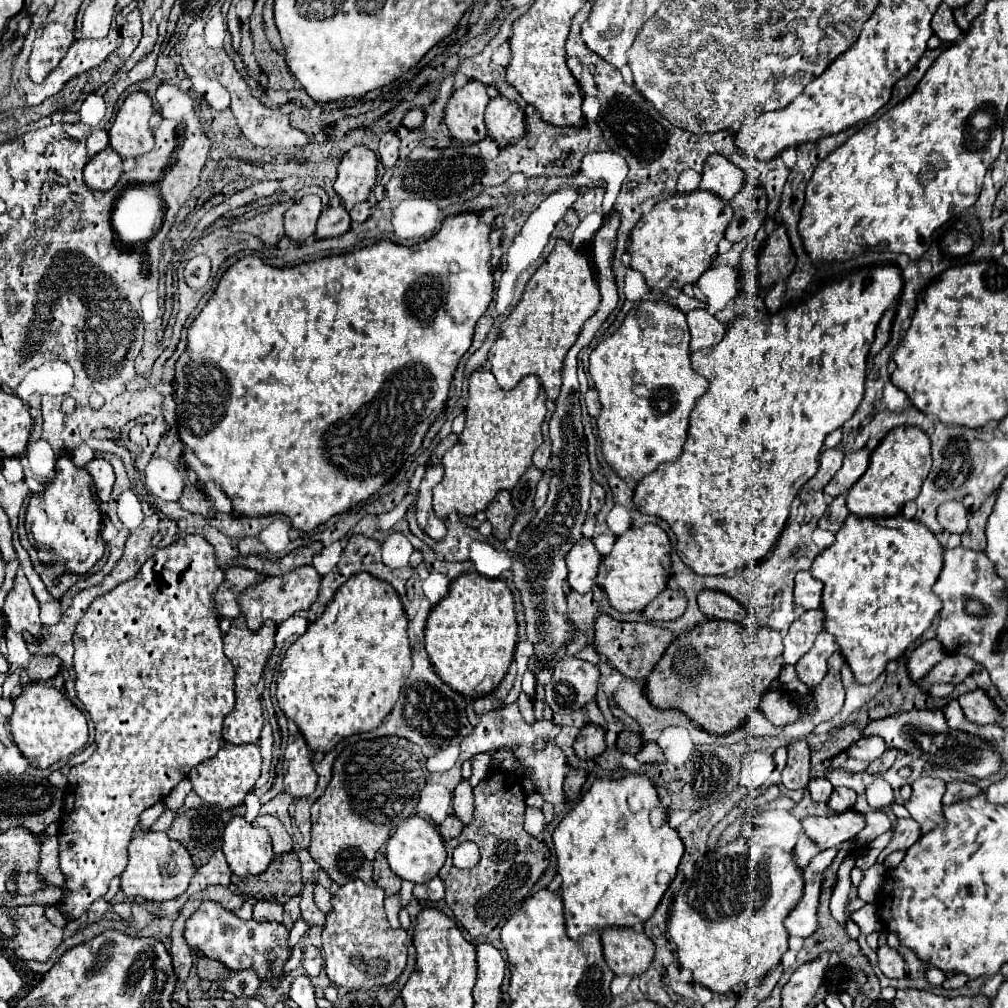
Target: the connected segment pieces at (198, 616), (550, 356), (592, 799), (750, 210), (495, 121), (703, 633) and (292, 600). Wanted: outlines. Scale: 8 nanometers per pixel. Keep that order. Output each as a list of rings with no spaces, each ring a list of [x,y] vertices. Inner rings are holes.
[[[188,535],[178,539],[176,543],[158,549],[136,573],[132,581],[122,583],[114,591],[98,597],[92,601],[84,617],[80,619],[76,631],[74,631],[74,673],[76,673],[76,693],[78,699],[84,703],[84,709],[88,711],[94,729],[96,729],[96,751],[86,763],[80,763],[70,769],[68,773],[68,789],[66,789],[66,803],[64,803],[64,813],[60,817],[60,869],[68,877],[64,885],[64,895],[62,895],[62,909],[70,919],[78,919],[92,901],[98,897],[104,897],[108,891],[108,883],[124,871],[124,865],[128,861],[128,841],[132,841],[132,833],[138,825],[138,817],[144,809],[160,803],[188,773],[194,769],[194,765],[202,763],[204,759],[210,759],[218,753],[218,749],[224,745],[222,739],[222,721],[234,707],[234,665],[228,661],[222,649],[222,631],[220,631],[220,621],[216,617],[216,607],[214,607],[214,593],[222,585],[224,573],[218,565],[216,553],[208,541],[200,535]]]
[[[556,239],[552,253],[528,281],[516,309],[498,327],[498,337],[490,349],[490,371],[502,389],[512,389],[522,377],[536,375],[542,379],[546,395],[556,399],[560,393],[562,361],[574,345],[582,325],[590,319],[600,303],[600,291],[594,271],[584,253],[572,249],[564,239]]]
[[[646,775],[596,779],[552,837],[562,875],[566,931],[572,939],[588,929],[644,923],[672,883],[684,853],[678,831],[668,825],[668,809]]]
[[[744,183],[740,187],[740,191],[734,195],[734,199],[730,201],[732,209],[734,209],[734,217],[726,229],[726,239],[732,243],[738,241],[752,241],[754,235],[758,233],[758,229],[764,225],[766,221],[766,193],[760,187],[752,187],[750,183]]]
[[[498,95],[486,107],[486,127],[488,135],[500,147],[516,143],[526,135],[524,111],[520,105],[516,105],[516,101],[508,101],[506,97]]]
[[[704,621],[686,637],[676,637],[672,641],[646,679],[646,697],[660,709],[676,707],[684,711],[708,733],[730,733],[760,707],[766,689],[784,665],[780,637],[778,641],[776,637],[768,637],[766,641],[770,643],[758,647],[760,631],[750,633],[732,621]]]
[[[304,565],[280,577],[268,577],[260,585],[248,587],[248,591],[240,597],[240,607],[248,619],[248,627],[252,631],[258,631],[266,619],[272,619],[274,623],[282,623],[290,615],[308,609],[318,599],[318,589],[320,589],[320,575],[312,565]]]

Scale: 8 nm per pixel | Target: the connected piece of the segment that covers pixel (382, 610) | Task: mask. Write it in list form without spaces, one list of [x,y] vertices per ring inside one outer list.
[[[356,573],[336,591],[322,617],[310,623],[306,633],[290,645],[280,663],[276,699],[286,717],[296,721],[312,751],[326,753],[344,737],[372,731],[392,711],[412,669],[406,623],[408,617],[400,605],[400,597],[388,583],[372,577],[370,573]]]

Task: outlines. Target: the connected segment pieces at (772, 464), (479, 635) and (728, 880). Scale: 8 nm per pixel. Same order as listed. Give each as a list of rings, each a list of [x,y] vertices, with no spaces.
[[[876,265],[876,267],[864,267],[850,275],[846,275],[838,283],[828,283],[822,287],[822,291],[814,293],[810,299],[802,301],[800,305],[792,305],[788,309],[780,309],[776,313],[770,313],[768,317],[756,317],[752,315],[740,315],[736,317],[728,329],[724,339],[708,349],[700,349],[690,355],[692,367],[704,375],[710,381],[708,391],[696,401],[696,407],[690,413],[690,429],[688,429],[688,441],[684,445],[684,451],[678,461],[662,463],[656,471],[648,473],[634,489],[634,503],[640,511],[658,515],[668,521],[672,531],[678,537],[678,555],[680,559],[698,575],[726,575],[738,567],[750,567],[756,565],[762,557],[770,553],[774,547],[786,519],[792,507],[794,497],[798,495],[800,487],[816,473],[818,469],[818,455],[822,451],[824,439],[830,431],[840,429],[858,409],[862,395],[864,395],[864,381],[868,373],[868,349],[874,341],[876,325],[882,317],[882,313],[900,297],[902,293],[902,277],[900,271],[894,265]]]
[[[478,571],[456,577],[450,583],[448,597],[432,607],[426,621],[426,651],[436,673],[446,685],[468,697],[487,695],[494,690],[512,663],[516,643],[518,623],[512,591],[506,581],[488,579]]]
[[[744,837],[712,849],[694,865],[668,919],[666,937],[676,943],[680,967],[690,969],[694,981],[714,993],[762,979],[788,949],[784,917],[796,907],[802,891],[802,869],[788,851],[776,849],[768,859],[752,861]]]

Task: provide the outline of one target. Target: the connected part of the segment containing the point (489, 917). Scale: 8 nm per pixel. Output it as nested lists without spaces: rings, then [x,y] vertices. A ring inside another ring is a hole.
[[[492,769],[474,787],[472,821],[456,839],[444,843],[448,859],[438,873],[446,883],[444,899],[456,921],[460,921],[472,937],[488,935],[500,923],[500,919],[510,913],[510,909],[522,903],[550,863],[550,851],[546,843],[526,833],[524,813],[526,793],[522,787],[522,777],[514,771]],[[464,841],[472,841],[480,847],[480,861],[472,869],[458,869],[452,865],[452,851]]]

